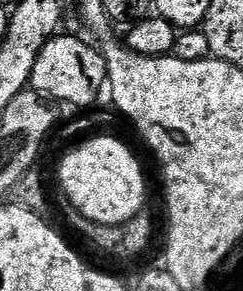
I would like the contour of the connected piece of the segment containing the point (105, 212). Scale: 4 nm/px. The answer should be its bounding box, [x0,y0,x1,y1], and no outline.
[60,136,145,224]

